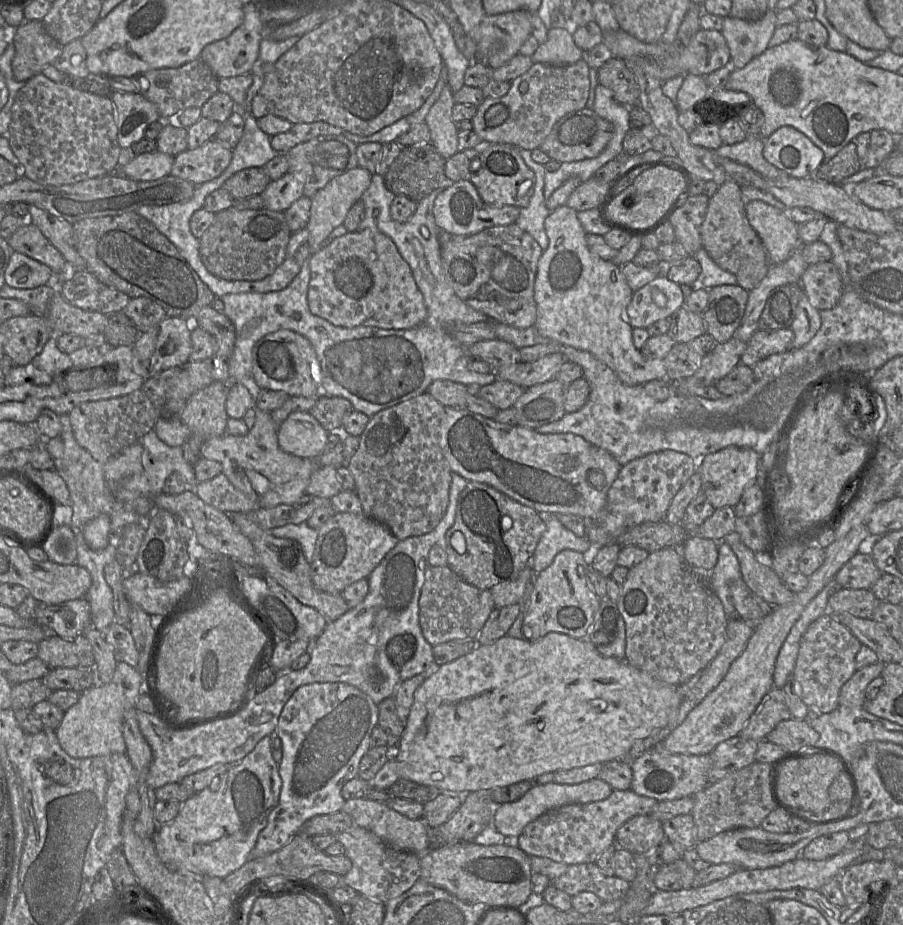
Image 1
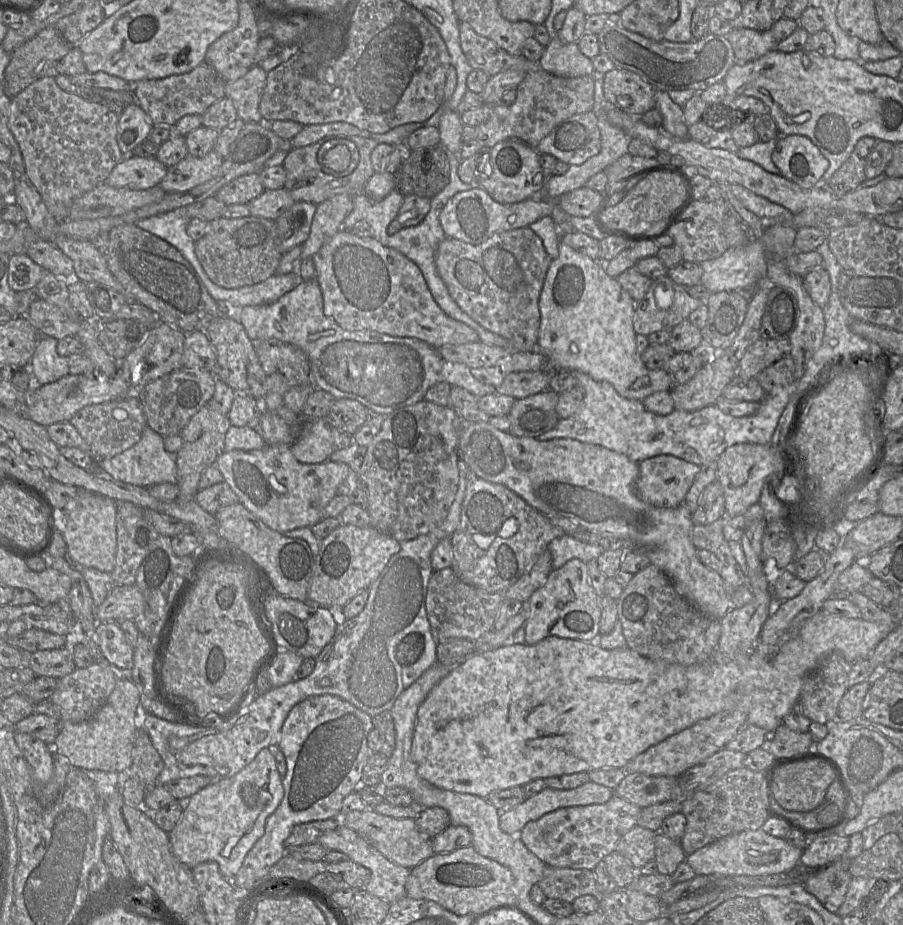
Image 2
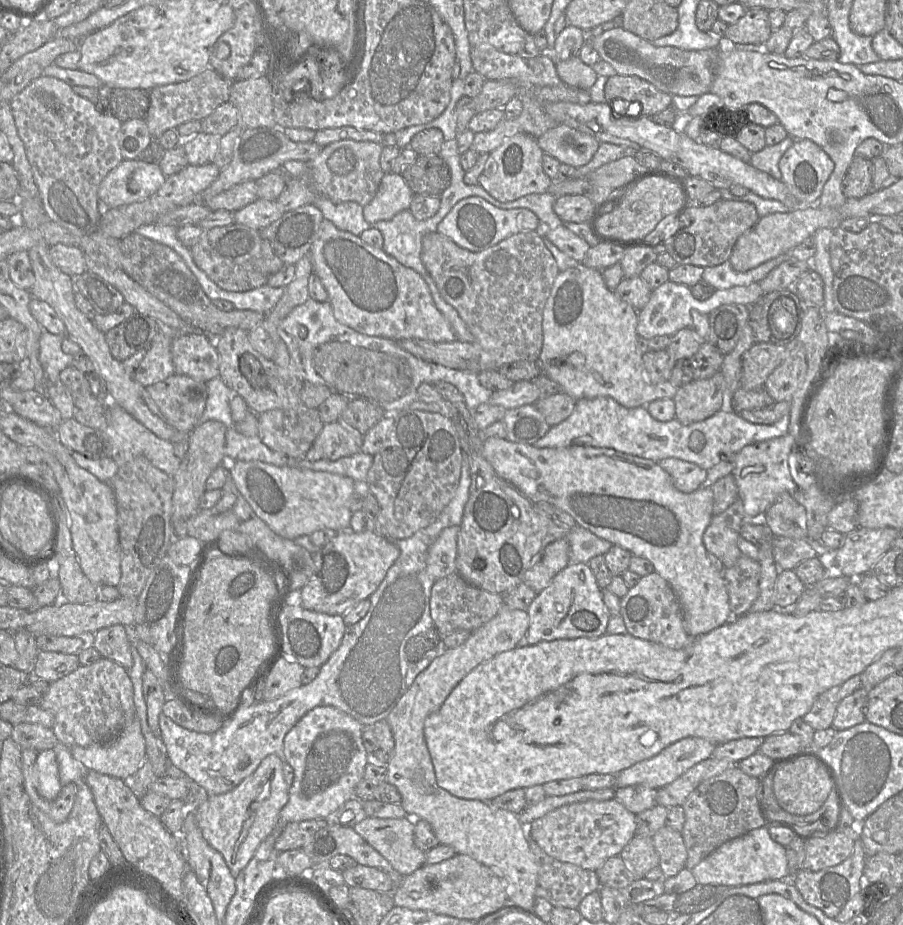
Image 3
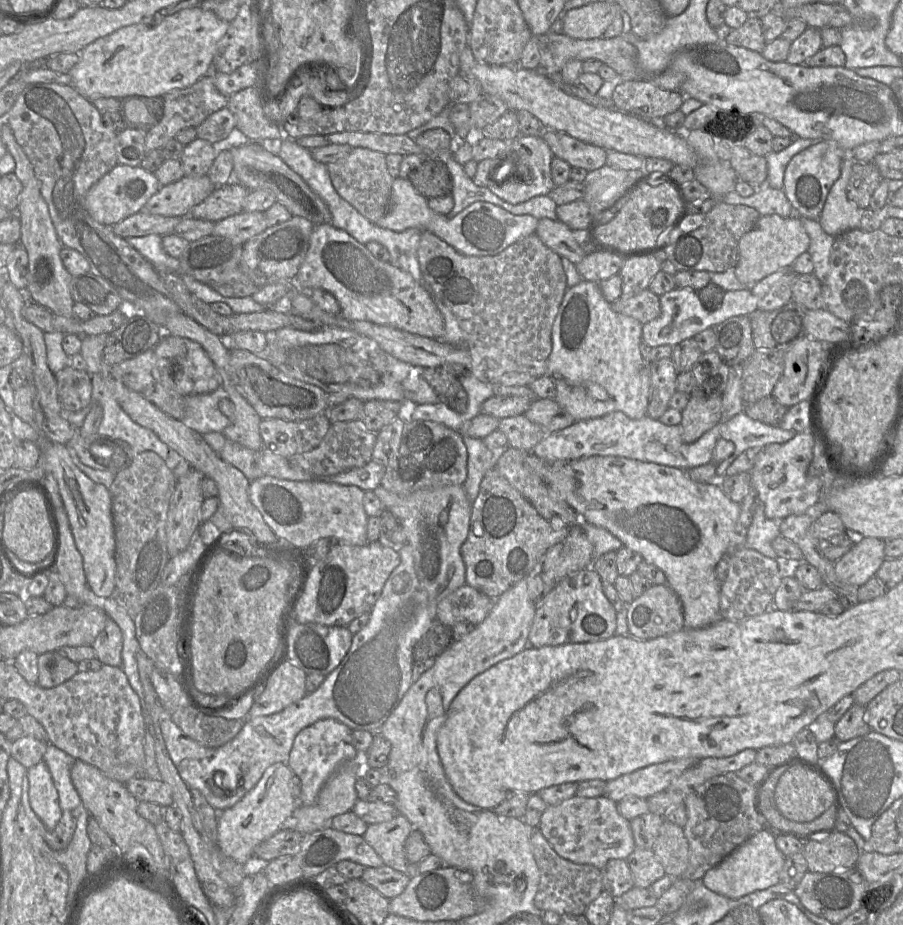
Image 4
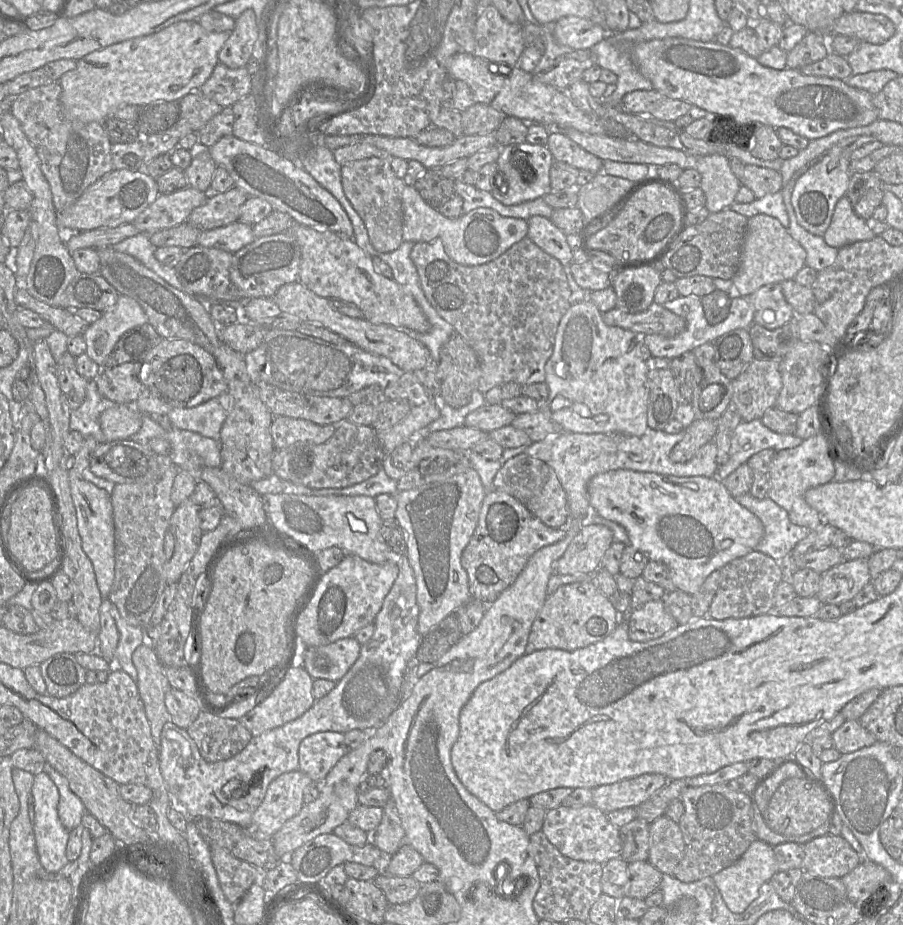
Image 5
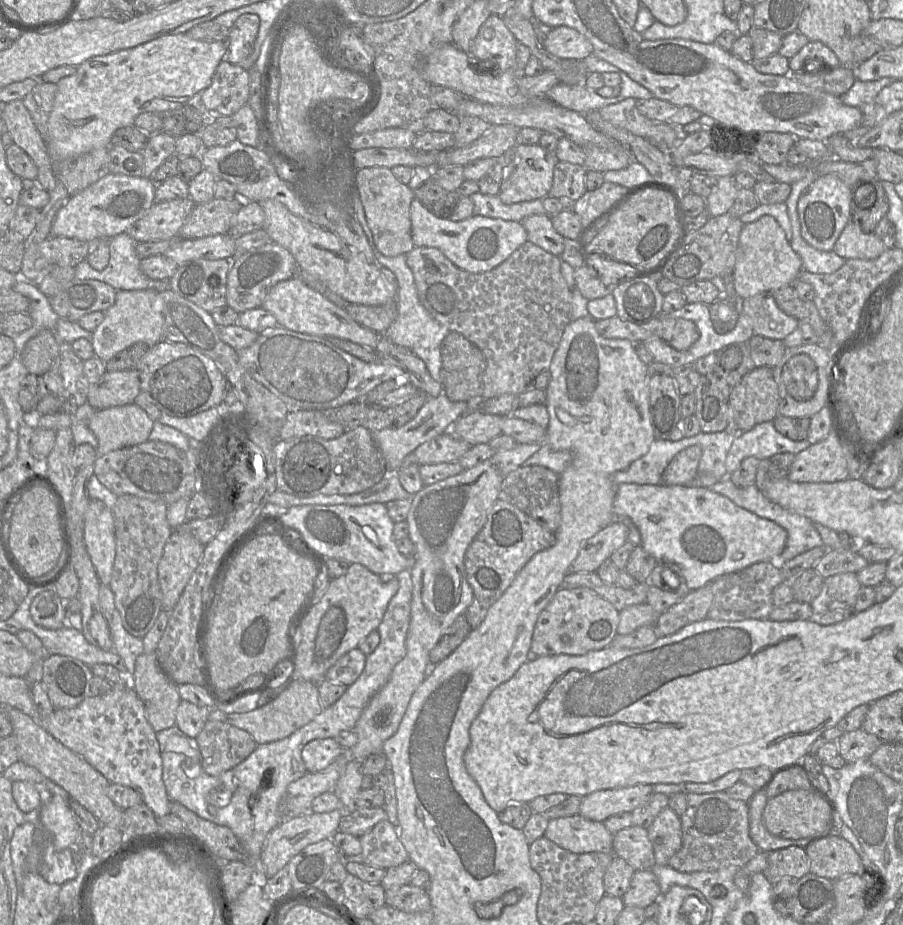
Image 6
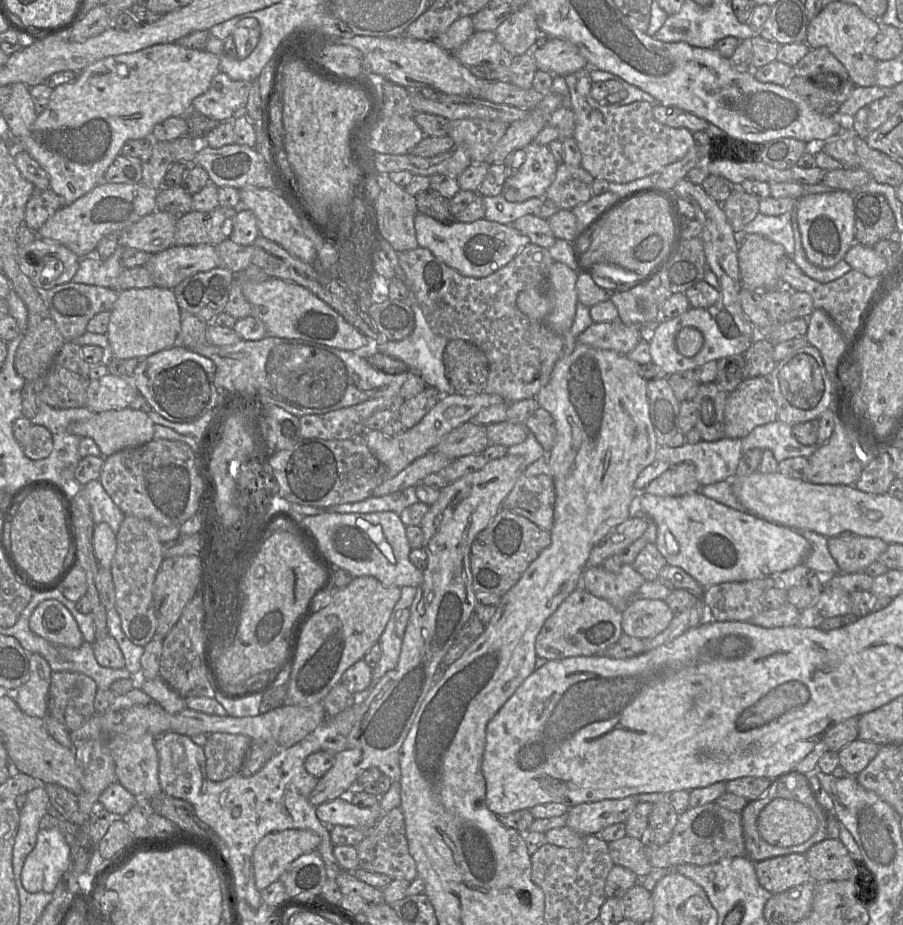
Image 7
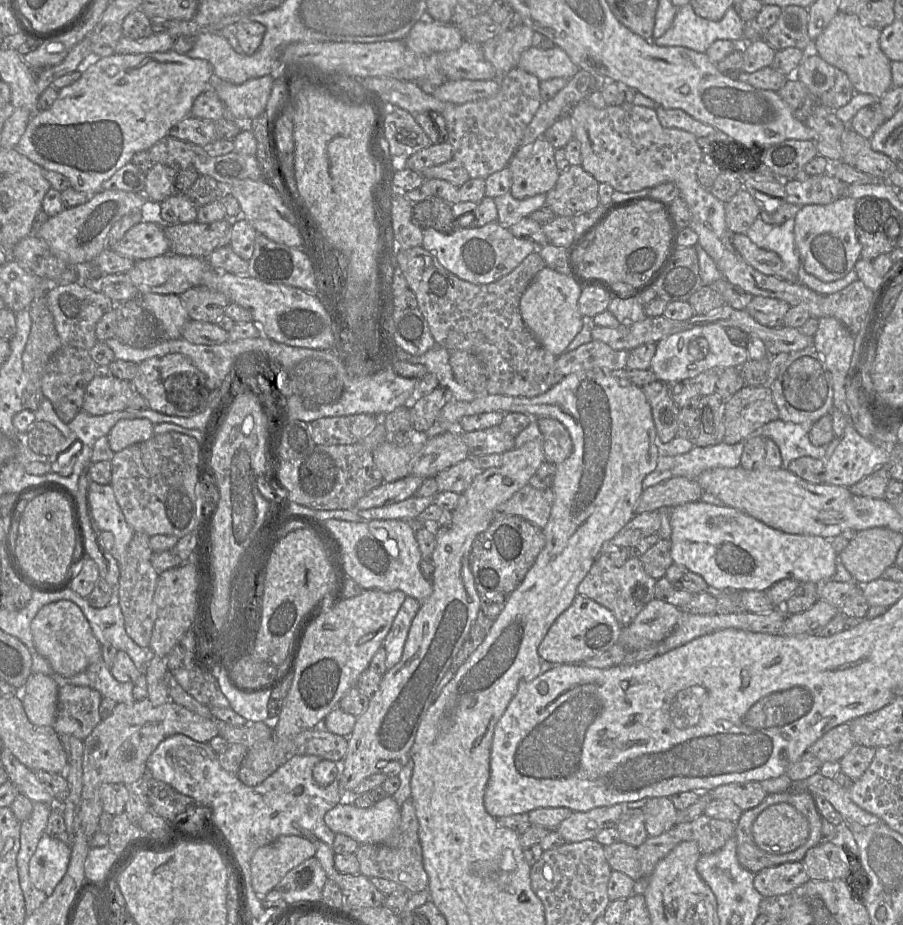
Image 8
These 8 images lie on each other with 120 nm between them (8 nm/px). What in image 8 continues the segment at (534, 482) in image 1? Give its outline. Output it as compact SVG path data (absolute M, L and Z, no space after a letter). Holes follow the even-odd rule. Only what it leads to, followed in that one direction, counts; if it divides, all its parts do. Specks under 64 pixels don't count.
M701 500L672 508L670 526L673 562L700 575L712 591L767 591L774 583L787 578L819 585L833 580L839 561L830 539L788 534L738 509ZM714 517L723 517L724 523L710 526L710 520Z

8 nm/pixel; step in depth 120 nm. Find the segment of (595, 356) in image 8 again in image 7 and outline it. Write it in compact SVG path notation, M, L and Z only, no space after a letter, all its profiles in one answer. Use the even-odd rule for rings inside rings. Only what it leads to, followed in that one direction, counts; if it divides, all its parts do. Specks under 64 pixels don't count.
M619 319L612 322L593 322L577 337L577 343L626 355L646 336L646 328L626 325Z

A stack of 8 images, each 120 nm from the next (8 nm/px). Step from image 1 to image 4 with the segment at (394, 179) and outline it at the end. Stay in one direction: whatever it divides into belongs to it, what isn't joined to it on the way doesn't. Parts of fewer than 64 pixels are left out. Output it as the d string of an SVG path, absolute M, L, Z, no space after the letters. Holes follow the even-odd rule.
M424 159L419 167L410 172L408 180L426 199L451 195L453 188L453 178L441 159Z

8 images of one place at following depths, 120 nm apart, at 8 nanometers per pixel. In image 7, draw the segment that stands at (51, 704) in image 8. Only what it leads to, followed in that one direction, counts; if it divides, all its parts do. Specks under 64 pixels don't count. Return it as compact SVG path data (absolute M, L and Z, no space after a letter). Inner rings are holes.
M39 654L29 655L29 672L26 681L13 692L18 707L28 716L44 719L48 714L48 695L51 668Z

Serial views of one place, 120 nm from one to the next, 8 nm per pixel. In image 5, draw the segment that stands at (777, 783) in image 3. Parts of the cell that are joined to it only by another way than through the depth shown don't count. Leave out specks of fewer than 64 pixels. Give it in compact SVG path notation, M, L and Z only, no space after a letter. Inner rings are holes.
M790 778L785 780L773 794L765 814L765 822L777 834L801 836L826 824L830 811L829 801L820 787L803 778Z

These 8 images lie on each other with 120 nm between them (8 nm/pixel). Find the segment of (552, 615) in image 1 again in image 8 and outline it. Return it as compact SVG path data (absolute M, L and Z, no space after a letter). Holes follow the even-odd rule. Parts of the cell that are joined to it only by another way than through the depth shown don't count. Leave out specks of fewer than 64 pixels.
M577 594L572 604L558 616L538 646L539 656L555 664L582 664L610 649L619 641L622 626L614 614L596 601Z

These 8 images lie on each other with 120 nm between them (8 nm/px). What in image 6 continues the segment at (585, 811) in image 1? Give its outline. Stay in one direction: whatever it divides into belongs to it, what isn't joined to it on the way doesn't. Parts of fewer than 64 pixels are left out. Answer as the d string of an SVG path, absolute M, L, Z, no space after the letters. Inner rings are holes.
M580 814L549 820L544 836L561 848L576 854L613 853L614 834L607 830L603 822L587 819Z

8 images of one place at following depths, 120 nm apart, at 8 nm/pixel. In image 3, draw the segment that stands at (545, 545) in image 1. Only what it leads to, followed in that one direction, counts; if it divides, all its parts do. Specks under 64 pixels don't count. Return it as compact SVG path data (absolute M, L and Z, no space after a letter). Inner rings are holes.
M580 526L571 528L564 538L569 543L570 563L588 563L595 556L605 555L613 545Z

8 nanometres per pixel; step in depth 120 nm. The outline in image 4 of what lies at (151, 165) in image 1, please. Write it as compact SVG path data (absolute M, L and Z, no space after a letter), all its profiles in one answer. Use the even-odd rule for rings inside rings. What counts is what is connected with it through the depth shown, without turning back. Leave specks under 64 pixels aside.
M117 164L90 188L85 198L85 206L93 219L112 227L123 219L144 210L149 199L160 187L161 184L155 173L151 173L141 166Z

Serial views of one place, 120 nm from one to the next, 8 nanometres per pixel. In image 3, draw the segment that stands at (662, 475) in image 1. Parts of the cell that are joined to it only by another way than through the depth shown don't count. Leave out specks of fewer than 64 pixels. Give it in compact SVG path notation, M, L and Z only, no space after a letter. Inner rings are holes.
M665 458L656 463L670 475L674 486L683 493L698 490L707 477L707 470L692 462Z

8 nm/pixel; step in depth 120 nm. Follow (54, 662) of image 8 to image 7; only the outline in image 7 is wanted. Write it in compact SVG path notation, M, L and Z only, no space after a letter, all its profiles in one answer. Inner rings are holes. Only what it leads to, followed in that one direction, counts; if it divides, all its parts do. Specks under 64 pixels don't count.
M54 599L38 604L30 616L29 627L36 635L55 645L78 648L84 642L71 612Z

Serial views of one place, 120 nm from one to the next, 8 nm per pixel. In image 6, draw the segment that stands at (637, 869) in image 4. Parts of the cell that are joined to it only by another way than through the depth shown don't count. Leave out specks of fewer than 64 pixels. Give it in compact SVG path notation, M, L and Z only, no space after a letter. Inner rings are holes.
M635 871L627 892L621 898L626 906L646 908L658 901L662 894L653 871Z

